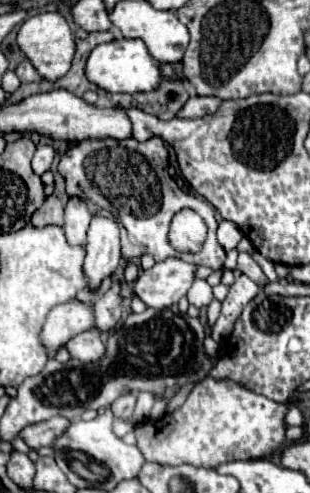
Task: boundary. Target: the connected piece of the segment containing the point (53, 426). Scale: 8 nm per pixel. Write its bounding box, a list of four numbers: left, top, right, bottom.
[19,416,71,450]

